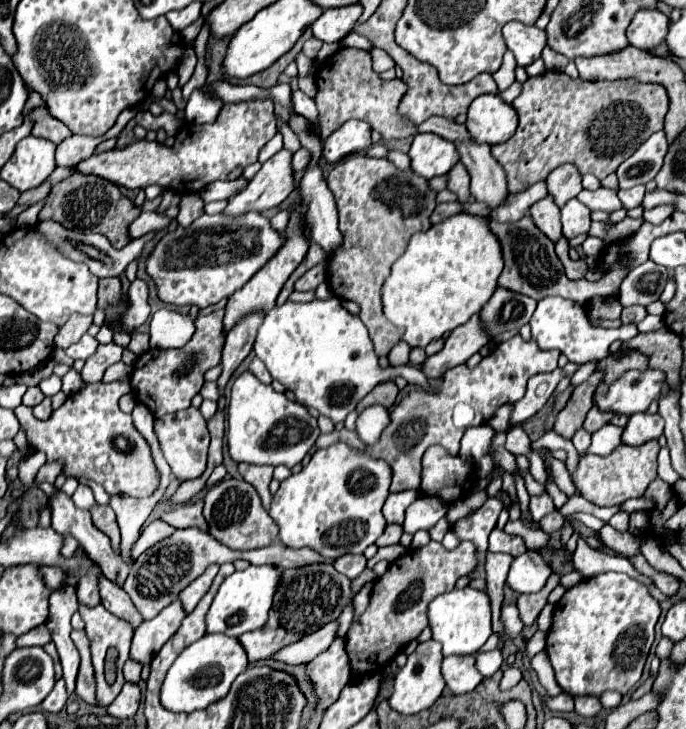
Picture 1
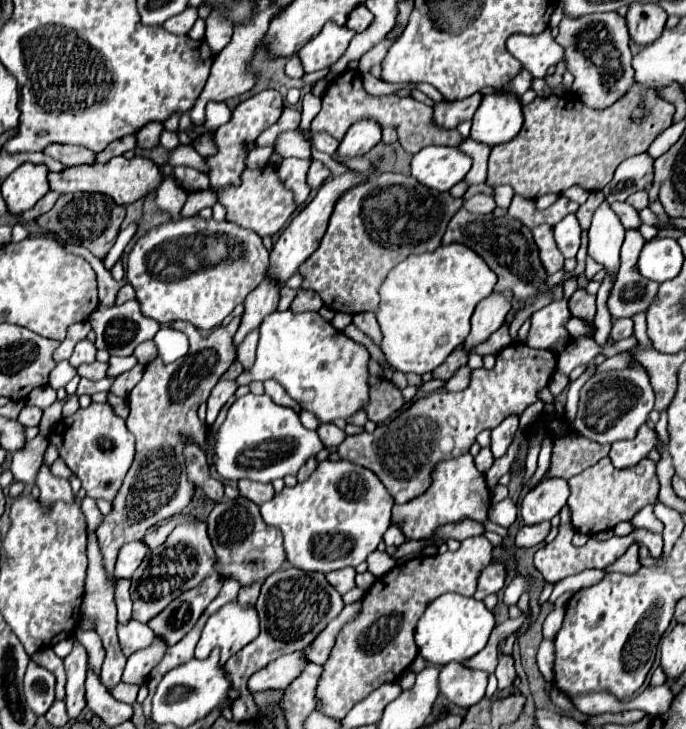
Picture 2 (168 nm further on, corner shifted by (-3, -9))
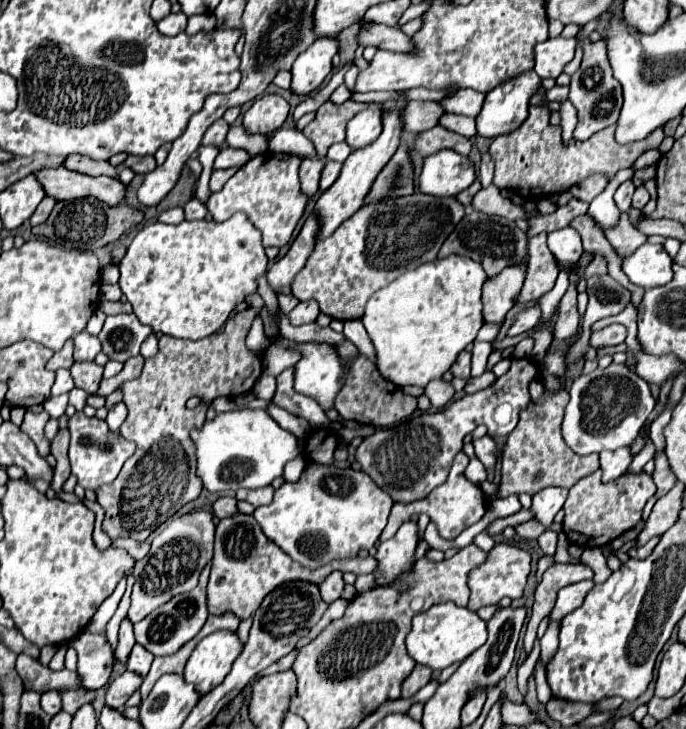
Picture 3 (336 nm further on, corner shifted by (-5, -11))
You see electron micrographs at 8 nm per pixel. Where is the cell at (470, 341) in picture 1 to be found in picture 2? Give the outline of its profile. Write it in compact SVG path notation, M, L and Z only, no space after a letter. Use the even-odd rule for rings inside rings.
M493 293L481 299L471 317L471 333L463 343L465 353L471 353L477 345L485 343L495 333L511 309L511 293Z

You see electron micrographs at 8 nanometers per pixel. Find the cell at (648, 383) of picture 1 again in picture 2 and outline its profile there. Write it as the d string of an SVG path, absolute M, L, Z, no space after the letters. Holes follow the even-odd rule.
M621 369L609 373L595 373L581 389L579 411L575 417L575 429L597 443L615 443L621 439L633 439L637 429L645 423L655 403L653 387L645 371Z

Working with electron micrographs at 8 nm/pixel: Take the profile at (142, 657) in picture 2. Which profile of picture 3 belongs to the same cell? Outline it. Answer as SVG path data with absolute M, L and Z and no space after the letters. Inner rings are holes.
M131 671L121 673L117 679L113 679L109 683L109 689L105 693L105 705L111 709L121 709L125 705L125 701L131 697L131 693L135 689L139 689L141 685L141 677L133 675Z

